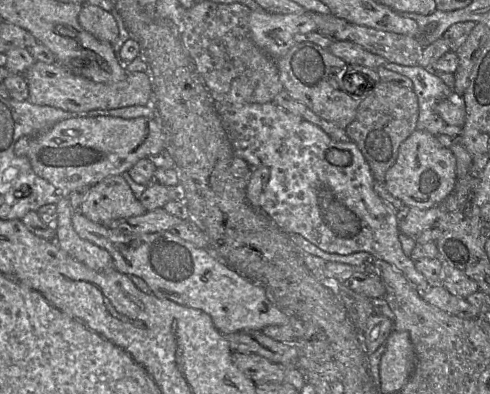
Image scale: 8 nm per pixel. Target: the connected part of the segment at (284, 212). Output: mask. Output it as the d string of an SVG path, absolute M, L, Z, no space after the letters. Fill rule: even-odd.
M273 103L245 105L216 104L216 109L221 119L222 125L228 135L229 141L232 145L234 156L243 159L251 169L265 166L270 170L269 180L261 196L261 206L259 211L266 215L277 228L279 228L286 234L300 235L326 253L349 255L356 252L367 252L372 256L373 259L380 259L391 264L395 269L400 271L419 291L425 291L431 286L426 278L416 270L414 265L415 262L403 252L399 241L399 217L397 217L397 215L391 208L385 205L385 203L374 191L375 180L373 174L364 156L355 143L351 141L345 143L334 141L322 129L318 128L317 126L311 124L310 122L304 120L299 116L285 111L284 109L278 107ZM331 149L349 152L352 158L351 163L346 167L336 167L329 164L325 159L325 154Z

